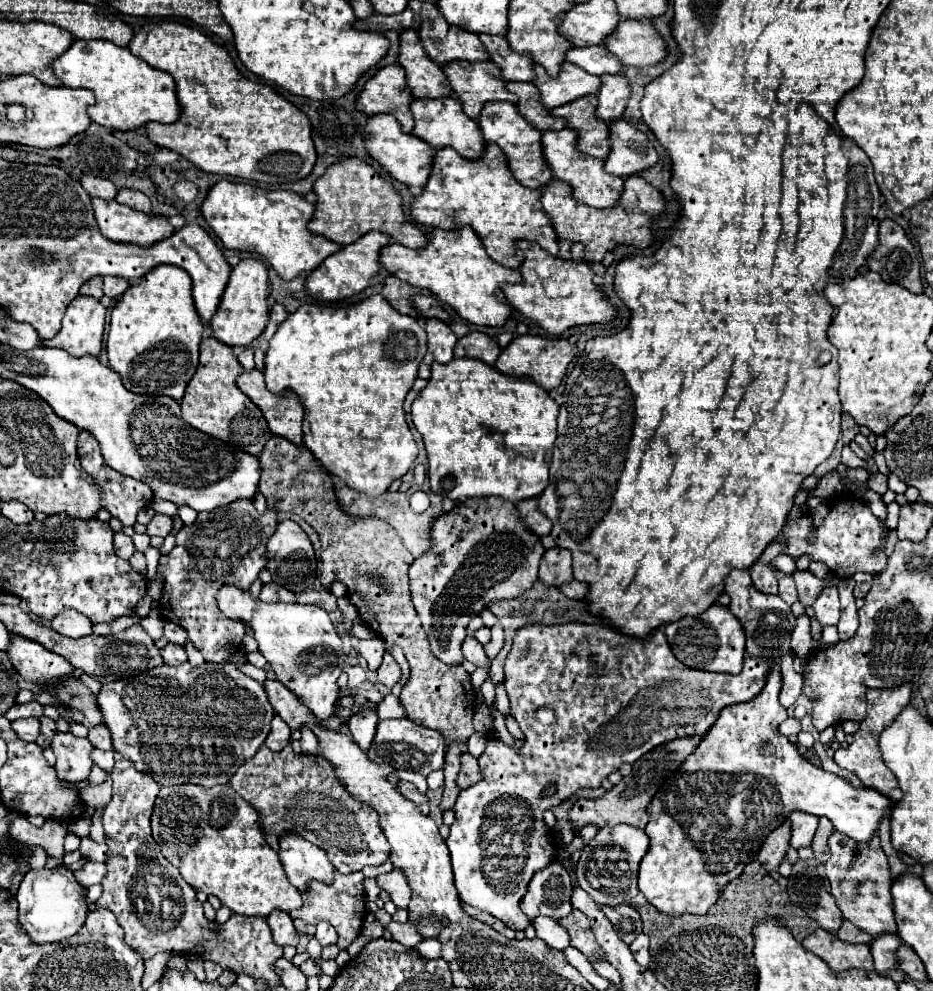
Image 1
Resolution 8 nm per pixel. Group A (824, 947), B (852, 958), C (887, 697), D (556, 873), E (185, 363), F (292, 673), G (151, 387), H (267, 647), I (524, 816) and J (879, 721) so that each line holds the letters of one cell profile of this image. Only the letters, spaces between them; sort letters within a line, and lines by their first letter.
A B
C J
D
E G
F H
I

